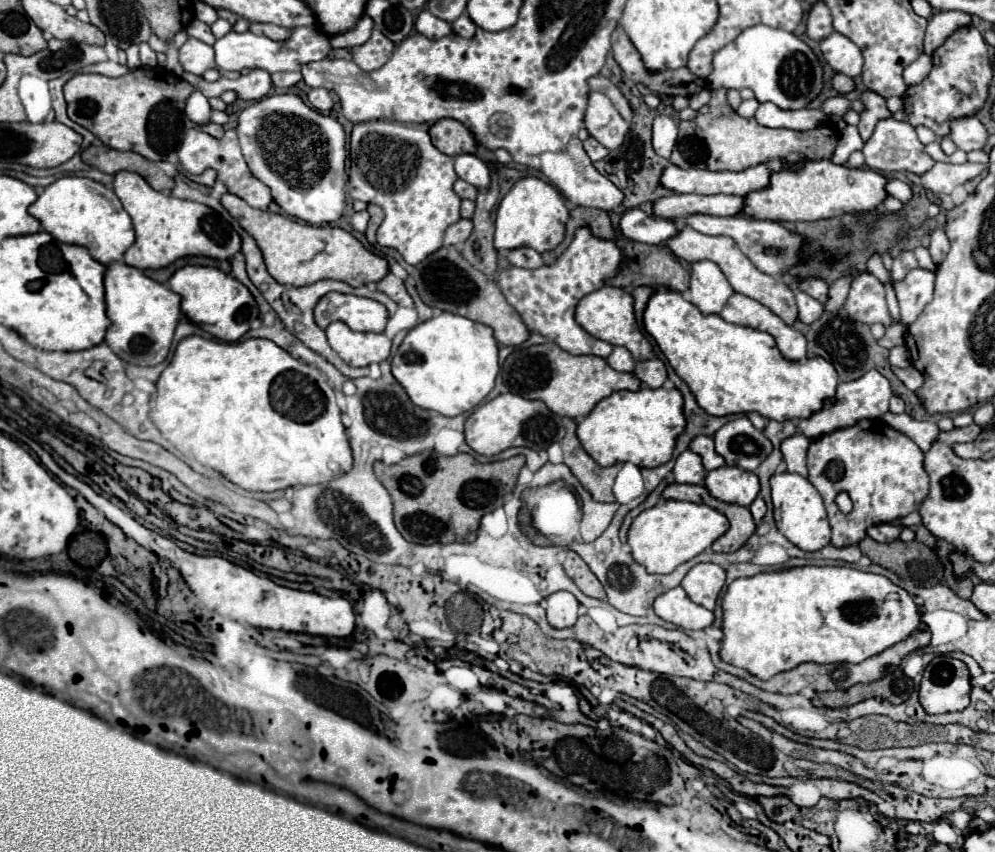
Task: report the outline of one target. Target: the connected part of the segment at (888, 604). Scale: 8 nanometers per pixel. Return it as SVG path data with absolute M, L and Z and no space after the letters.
M795 566L739 578L729 584L721 604L721 630L725 634L721 642L721 658L733 666L745 668L759 680L769 680L803 662L859 664L893 644L907 640L921 626L921 608L907 590L881 574L869 574L847 566Z

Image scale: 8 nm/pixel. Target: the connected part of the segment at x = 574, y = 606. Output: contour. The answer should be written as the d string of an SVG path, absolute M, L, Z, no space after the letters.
M555 592L547 598L547 620L553 628L569 628L577 622L579 602L571 592Z

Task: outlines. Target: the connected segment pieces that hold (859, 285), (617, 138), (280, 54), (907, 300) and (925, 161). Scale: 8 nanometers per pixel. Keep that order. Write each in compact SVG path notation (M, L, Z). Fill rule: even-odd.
M867 272L853 280L851 290L849 290L849 298L843 308L857 322L863 322L863 324L881 322L883 326L891 324L883 284Z
M601 92L589 94L589 104L585 112L585 126L589 134L599 140L605 148L617 150L629 132L631 122L625 122L609 98Z
M293 28L291 36L283 42L275 42L267 36L253 34L253 32L243 32L243 34L229 32L227 36L219 38L213 48L215 48L215 62L217 62L219 70L241 72L245 68L261 68L261 70L267 70L271 74L301 70L307 62L325 60L331 52L329 38L317 28Z
M915 268L901 282L893 282L893 286L901 308L901 320L905 326L909 326L917 320L921 310L933 300L935 270Z
M895 118L881 120L871 138L865 142L861 152L865 156L865 164L873 170L879 170L879 172L901 170L901 172L923 174L935 164L935 160L929 158L929 154L925 152L925 146L919 142L915 128L909 122L901 122L901 120L895 120Z

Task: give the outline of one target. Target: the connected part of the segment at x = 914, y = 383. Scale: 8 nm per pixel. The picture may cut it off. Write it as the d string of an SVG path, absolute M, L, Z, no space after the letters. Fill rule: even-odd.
M909 366L909 368L905 368L905 370L893 368L893 372L897 374L897 378L899 378L909 390L919 390L919 388L923 386L923 374L921 374L917 368L913 368L913 366Z

